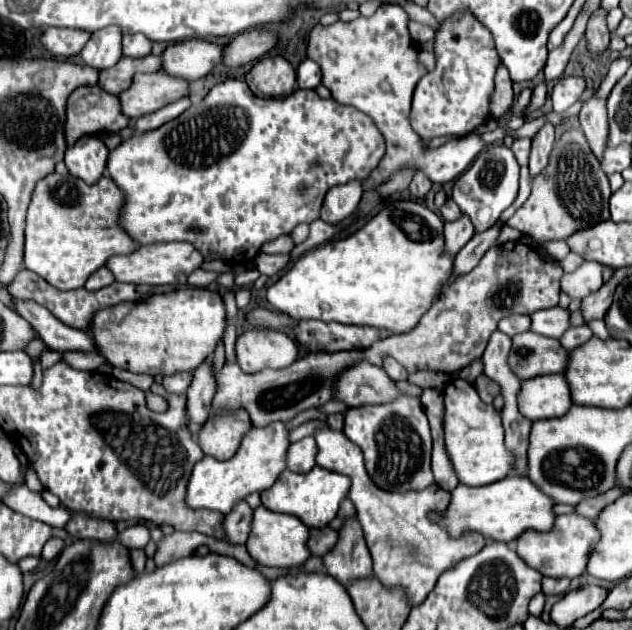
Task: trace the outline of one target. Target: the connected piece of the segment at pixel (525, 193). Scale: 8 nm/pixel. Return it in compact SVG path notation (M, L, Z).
M521 167L521 183L519 183L519 195L517 195L517 199L515 199L515 203L499 217L499 221L497 223L507 223L507 219L527 201L527 197L529 197L529 193L531 193L531 177L529 177L529 169L527 167Z

